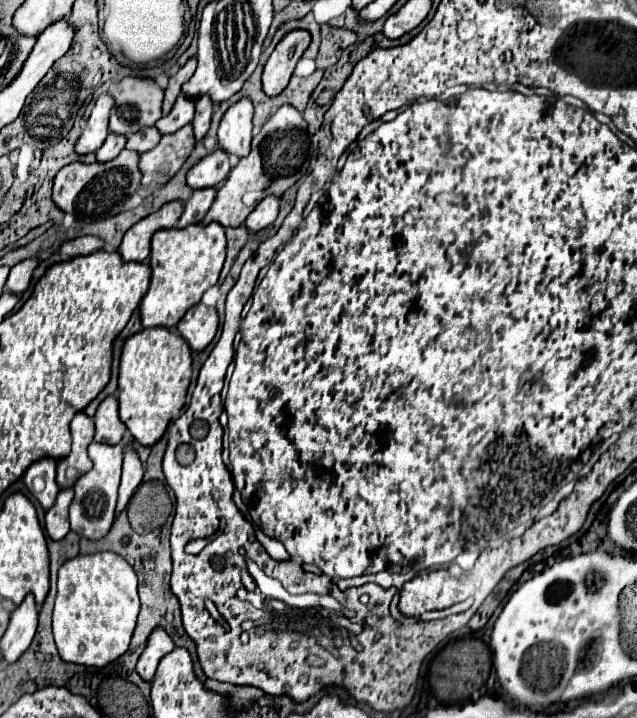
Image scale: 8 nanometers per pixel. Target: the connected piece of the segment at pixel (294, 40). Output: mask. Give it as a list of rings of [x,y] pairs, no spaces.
[[[303,29],[291,31],[289,35],[285,35],[281,39],[281,43],[275,47],[275,51],[271,53],[271,57],[263,69],[265,95],[275,97],[287,87],[287,83],[293,75],[293,69],[295,69],[297,61],[301,59],[303,51],[309,47],[309,43],[311,43],[309,33]]]

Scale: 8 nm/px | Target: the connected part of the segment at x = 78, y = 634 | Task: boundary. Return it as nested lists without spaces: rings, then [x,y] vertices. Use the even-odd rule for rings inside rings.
[[[117,553],[77,555],[59,569],[53,635],[65,663],[103,669],[127,653],[139,615],[137,575]]]

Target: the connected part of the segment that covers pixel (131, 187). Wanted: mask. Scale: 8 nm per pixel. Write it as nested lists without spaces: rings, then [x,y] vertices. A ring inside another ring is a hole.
[[[109,135],[101,149],[95,153],[97,163],[71,163],[63,167],[53,181],[53,203],[63,211],[71,213],[81,223],[103,221],[115,217],[117,211],[127,203],[127,199],[139,189],[141,171],[137,167],[139,155],[135,151],[123,149],[127,139],[123,135]],[[119,155],[119,157],[117,157]],[[117,157],[117,159],[115,159]],[[109,161],[109,163],[107,163]]]

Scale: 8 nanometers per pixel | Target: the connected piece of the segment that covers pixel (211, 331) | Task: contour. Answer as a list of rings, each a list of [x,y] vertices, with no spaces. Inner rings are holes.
[[[195,305],[177,325],[177,333],[187,341],[193,351],[203,351],[217,333],[217,311],[213,307]]]

